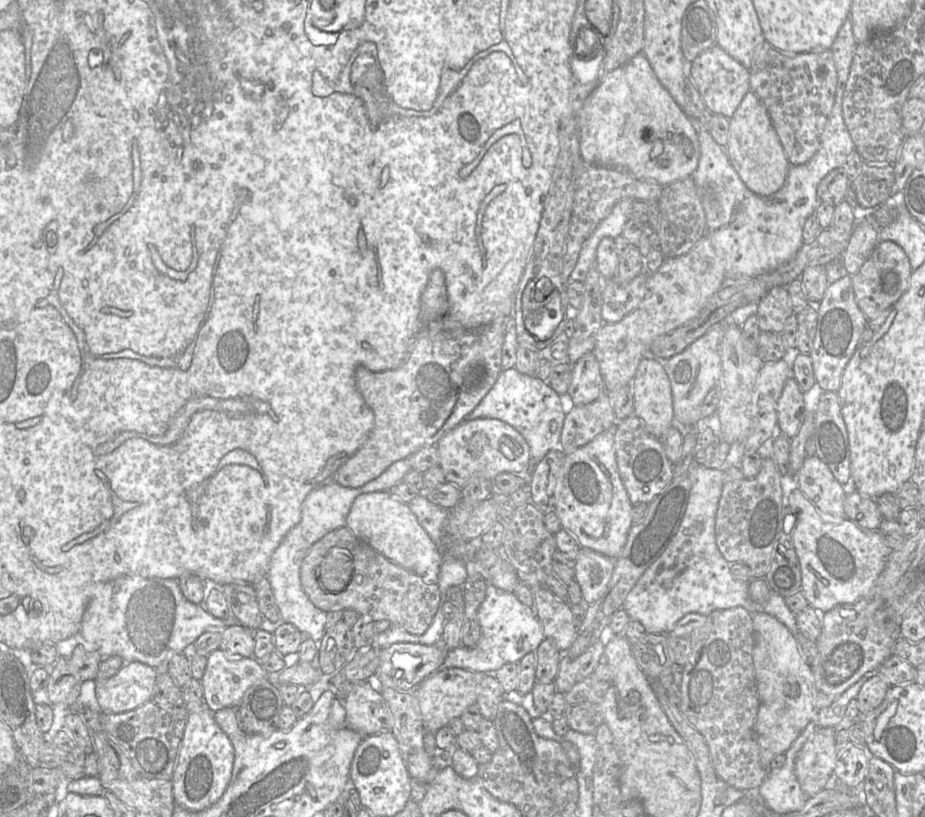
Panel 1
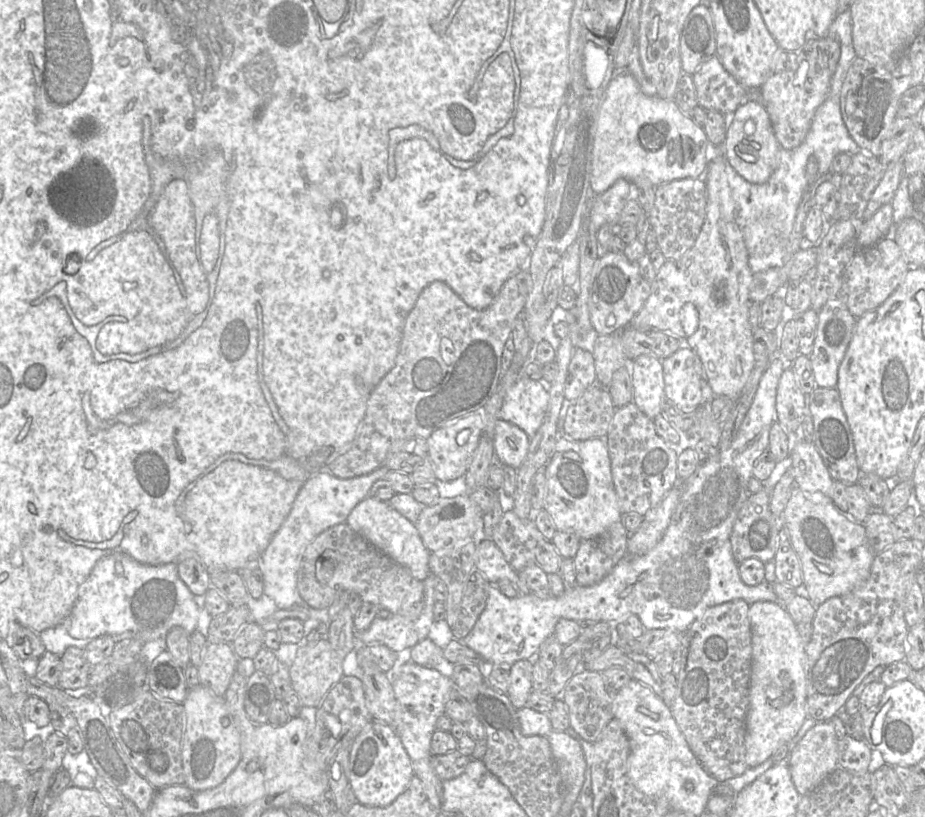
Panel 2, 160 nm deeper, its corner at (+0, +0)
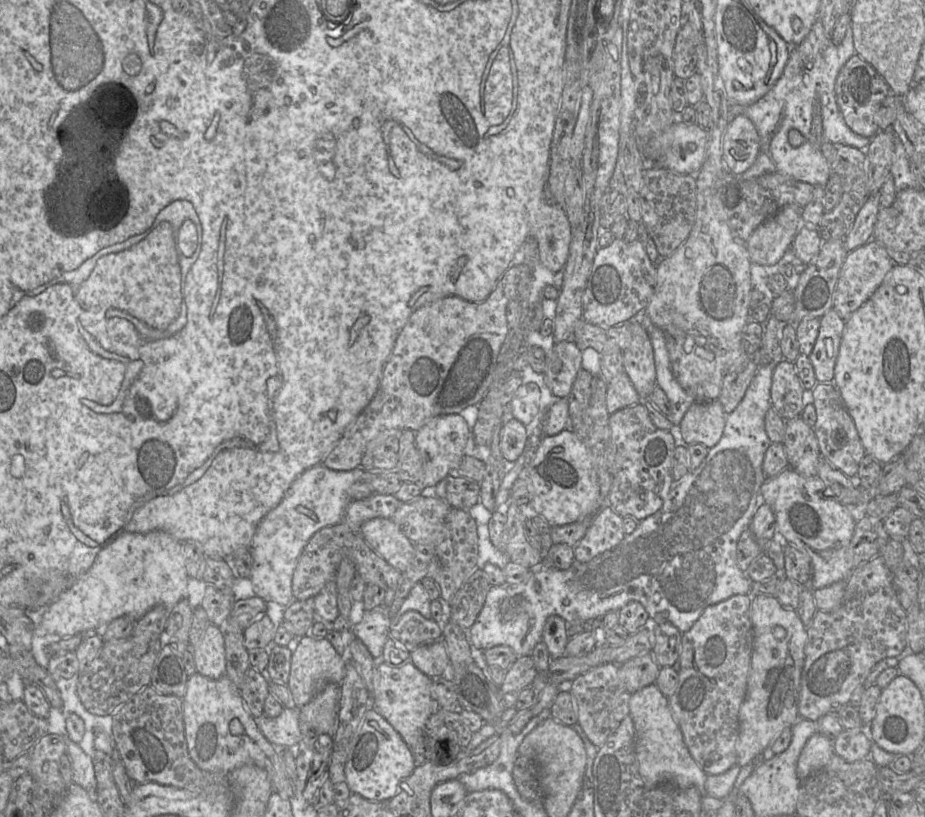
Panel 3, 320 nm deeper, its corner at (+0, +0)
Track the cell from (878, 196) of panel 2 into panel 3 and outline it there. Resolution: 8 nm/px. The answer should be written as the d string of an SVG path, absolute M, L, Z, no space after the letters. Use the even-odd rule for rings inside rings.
M880 192L869 195L844 238L844 247L848 252L866 244L873 238L874 225L880 208Z

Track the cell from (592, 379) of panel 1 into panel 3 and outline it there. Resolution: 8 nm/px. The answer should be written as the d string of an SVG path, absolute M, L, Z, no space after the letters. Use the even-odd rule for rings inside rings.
M574 341L555 343L546 354L546 382L555 398L568 398L579 370L582 351Z

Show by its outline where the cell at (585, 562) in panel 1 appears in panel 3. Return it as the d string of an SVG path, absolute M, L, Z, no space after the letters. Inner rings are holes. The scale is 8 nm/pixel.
M606 506L595 515L584 537L573 548L574 559L589 562L619 545L624 537L623 518Z

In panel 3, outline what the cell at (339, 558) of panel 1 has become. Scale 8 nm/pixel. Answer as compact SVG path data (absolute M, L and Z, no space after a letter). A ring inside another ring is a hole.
M340 522L316 532L302 551L292 580L294 599L301 601L314 598L329 581L335 579L337 568L344 558L354 563L356 572L366 585L378 585L385 590L397 589L401 572L376 553L359 532L353 531L347 524Z

